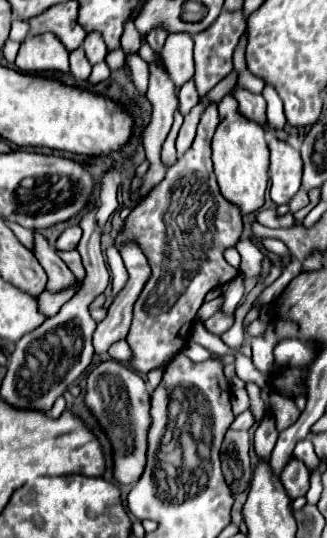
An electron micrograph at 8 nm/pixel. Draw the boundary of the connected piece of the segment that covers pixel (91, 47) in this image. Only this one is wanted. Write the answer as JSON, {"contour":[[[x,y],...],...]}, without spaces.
{"contour":[[[92,32],[92,36],[86,34],[86,40],[82,44],[84,54],[88,58],[88,62],[94,66],[98,62],[102,62],[106,58],[106,48],[104,48],[104,40],[100,40],[100,36],[96,36],[96,32]]]}

